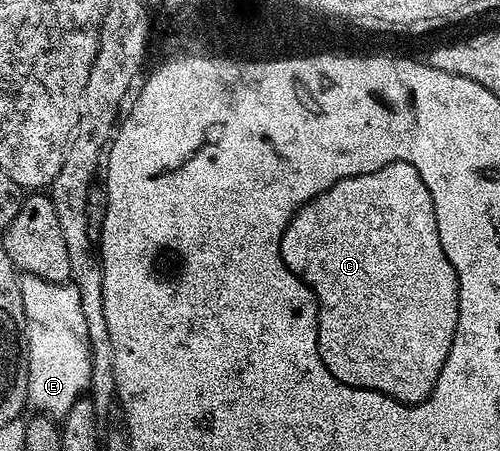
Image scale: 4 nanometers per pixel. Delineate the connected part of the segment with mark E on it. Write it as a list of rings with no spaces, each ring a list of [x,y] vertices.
[[[34,275],[20,276],[23,293],[27,344],[28,410],[33,413],[64,413],[90,390],[92,357],[89,352],[87,322],[83,317],[80,293],[72,282],[52,283]]]

